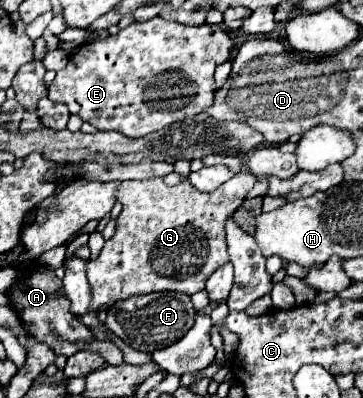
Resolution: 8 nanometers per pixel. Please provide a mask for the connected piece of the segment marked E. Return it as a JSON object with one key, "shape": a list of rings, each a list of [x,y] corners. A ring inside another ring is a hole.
{"shape":[[[154,17],[152,21],[146,21],[146,23],[136,23],[134,21],[126,29],[120,29],[118,35],[108,35],[106,39],[98,39],[98,41],[90,41],[90,43],[80,45],[76,49],[76,53],[70,55],[68,65],[60,73],[56,73],[56,79],[48,87],[48,99],[66,103],[68,109],[70,109],[70,113],[80,115],[82,121],[94,125],[100,131],[118,131],[118,133],[122,133],[126,137],[144,137],[144,135],[148,135],[152,131],[160,131],[160,129],[164,129],[164,127],[168,127],[172,123],[176,123],[176,121],[182,121],[186,117],[192,117],[196,113],[202,113],[204,107],[212,105],[212,97],[214,97],[214,89],[216,89],[214,67],[216,67],[216,63],[222,63],[222,61],[226,61],[230,57],[230,49],[232,49],[232,41],[230,41],[228,33],[220,29],[220,25],[208,25],[208,23],[204,23],[204,25],[198,25],[198,27],[190,27],[190,25],[180,25],[176,21],[164,21],[160,17]]]}

